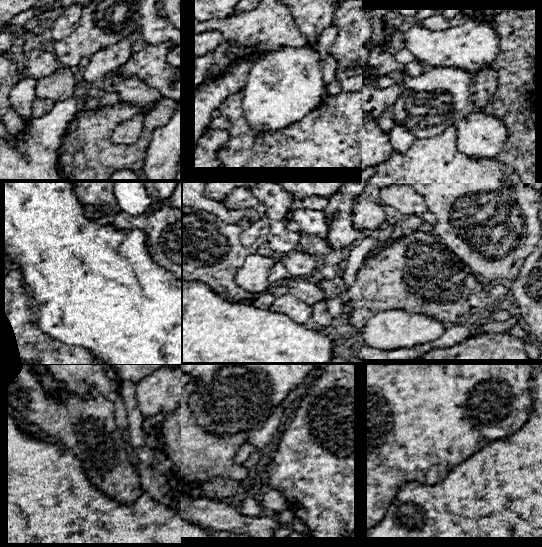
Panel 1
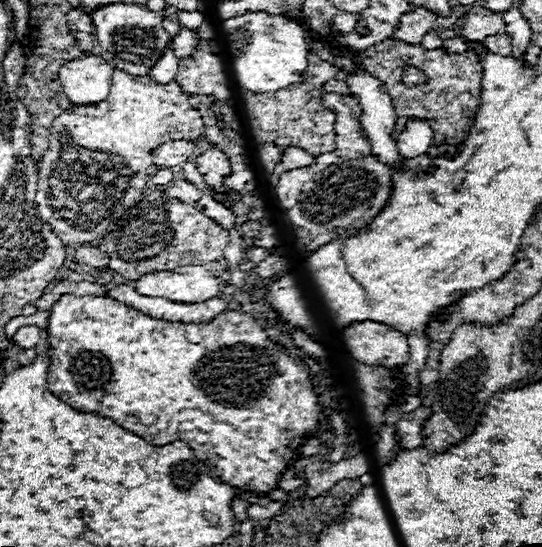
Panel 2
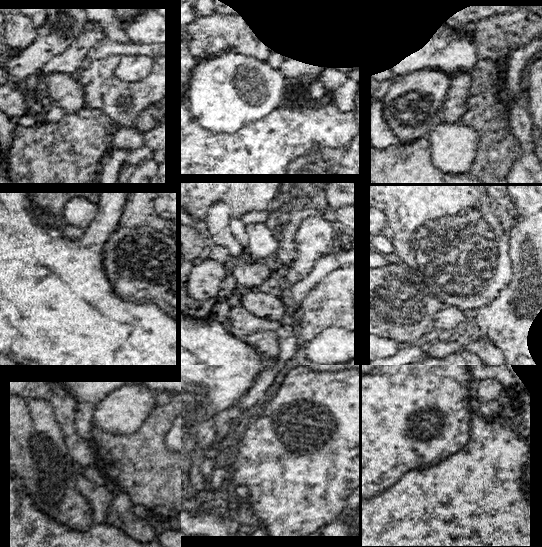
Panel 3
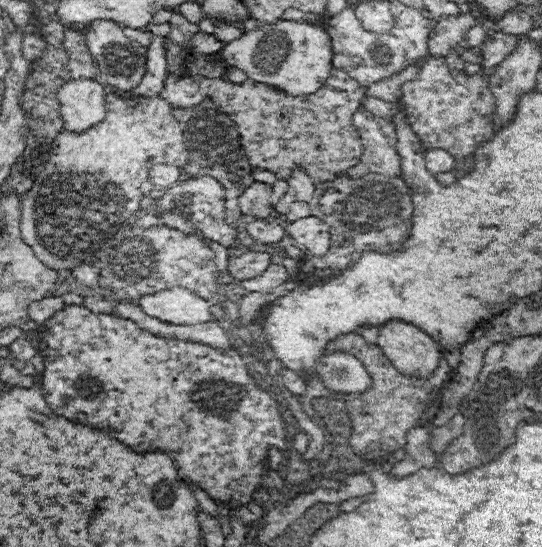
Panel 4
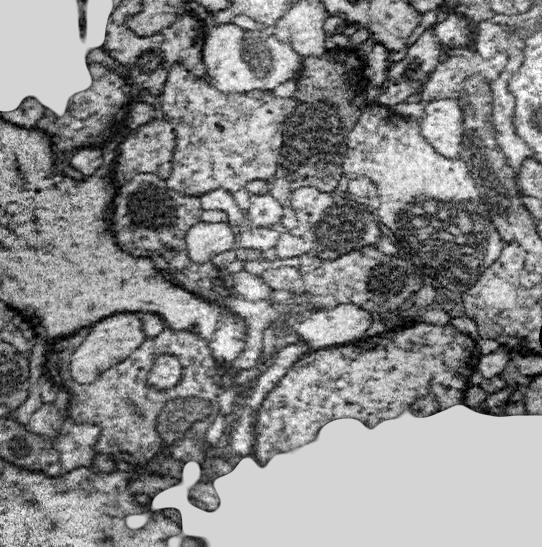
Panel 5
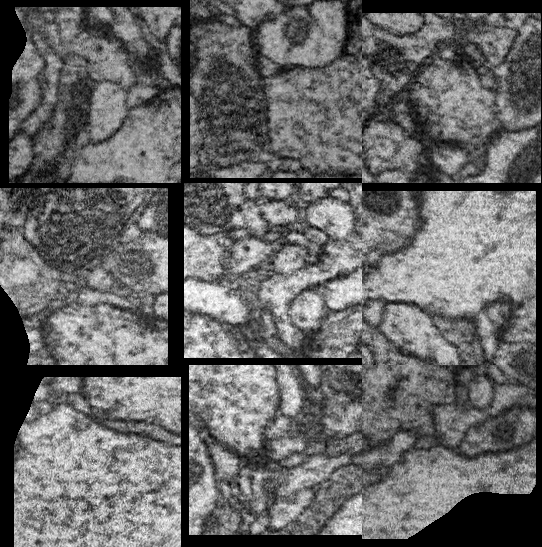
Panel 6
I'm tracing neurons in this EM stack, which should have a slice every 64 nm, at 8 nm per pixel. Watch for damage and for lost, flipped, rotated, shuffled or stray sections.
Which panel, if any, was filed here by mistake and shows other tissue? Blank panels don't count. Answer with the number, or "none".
none

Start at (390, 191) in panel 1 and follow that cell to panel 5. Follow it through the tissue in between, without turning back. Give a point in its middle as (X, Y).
(362, 187)

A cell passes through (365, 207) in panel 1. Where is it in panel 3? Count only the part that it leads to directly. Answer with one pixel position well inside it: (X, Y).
(315, 239)

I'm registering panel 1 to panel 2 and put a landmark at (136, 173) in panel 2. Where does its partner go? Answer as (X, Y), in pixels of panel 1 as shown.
(443, 218)

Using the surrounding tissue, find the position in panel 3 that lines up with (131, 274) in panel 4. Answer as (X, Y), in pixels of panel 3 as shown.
(402, 318)

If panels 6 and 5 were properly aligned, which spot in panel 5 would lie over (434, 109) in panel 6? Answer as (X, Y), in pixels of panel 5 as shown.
(107, 111)

